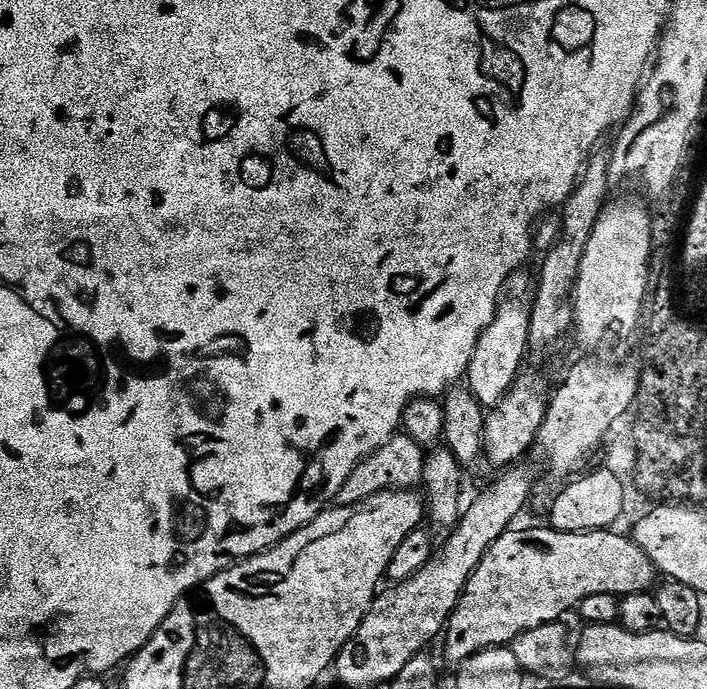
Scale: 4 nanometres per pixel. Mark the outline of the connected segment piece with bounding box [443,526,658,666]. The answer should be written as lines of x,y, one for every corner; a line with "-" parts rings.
551,526
519,528
502,533
498,542
490,546
474,574
468,579
458,606
448,619
446,635
443,637
444,652
453,666
463,664
471,656
487,648
511,645
512,640
535,627
559,621
571,608
572,611
579,609
580,603
594,594
610,594
623,598
635,592
647,592
657,583
657,568
631,535
619,536
616,530
557,532

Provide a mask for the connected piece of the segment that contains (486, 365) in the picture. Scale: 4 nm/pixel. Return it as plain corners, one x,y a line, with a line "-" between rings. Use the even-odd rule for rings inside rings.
527,299
507,300
497,309
494,322
480,336
466,377
467,387
471,388
472,393
488,410
496,408
508,397
521,375
520,367
524,364
524,355
530,352
528,335
532,305

